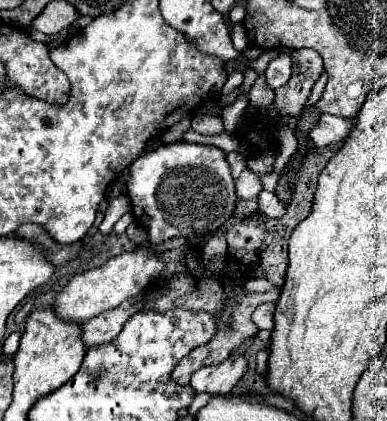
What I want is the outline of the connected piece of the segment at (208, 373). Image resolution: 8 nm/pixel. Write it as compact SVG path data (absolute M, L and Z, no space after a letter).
M230 355L220 365L210 365L198 369L192 375L192 389L196 393L214 393L214 395L228 395L232 387L244 377L248 371L248 361L244 355Z

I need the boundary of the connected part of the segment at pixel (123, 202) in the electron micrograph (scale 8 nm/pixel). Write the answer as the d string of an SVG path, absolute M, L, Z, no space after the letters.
M118 195L118 197L114 197L114 199L108 199L108 209L106 209L106 213L104 213L104 221L100 223L100 233L102 235L110 235L112 233L112 229L114 229L114 223L124 215L124 213L128 213L130 211L130 201L128 201L128 197L126 195Z

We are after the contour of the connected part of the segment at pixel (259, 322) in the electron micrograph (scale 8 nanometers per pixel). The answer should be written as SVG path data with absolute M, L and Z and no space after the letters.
M264 303L256 307L256 311L252 313L252 321L256 323L258 329L268 329L268 331L274 329L274 321L272 321L274 309L276 309L274 303Z

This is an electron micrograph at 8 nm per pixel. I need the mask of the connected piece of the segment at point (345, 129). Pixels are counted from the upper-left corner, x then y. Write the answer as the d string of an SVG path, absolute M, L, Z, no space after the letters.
M324 113L320 115L316 127L310 131L310 137L316 147L326 147L344 139L350 133L350 129L352 129L352 123L348 119Z

